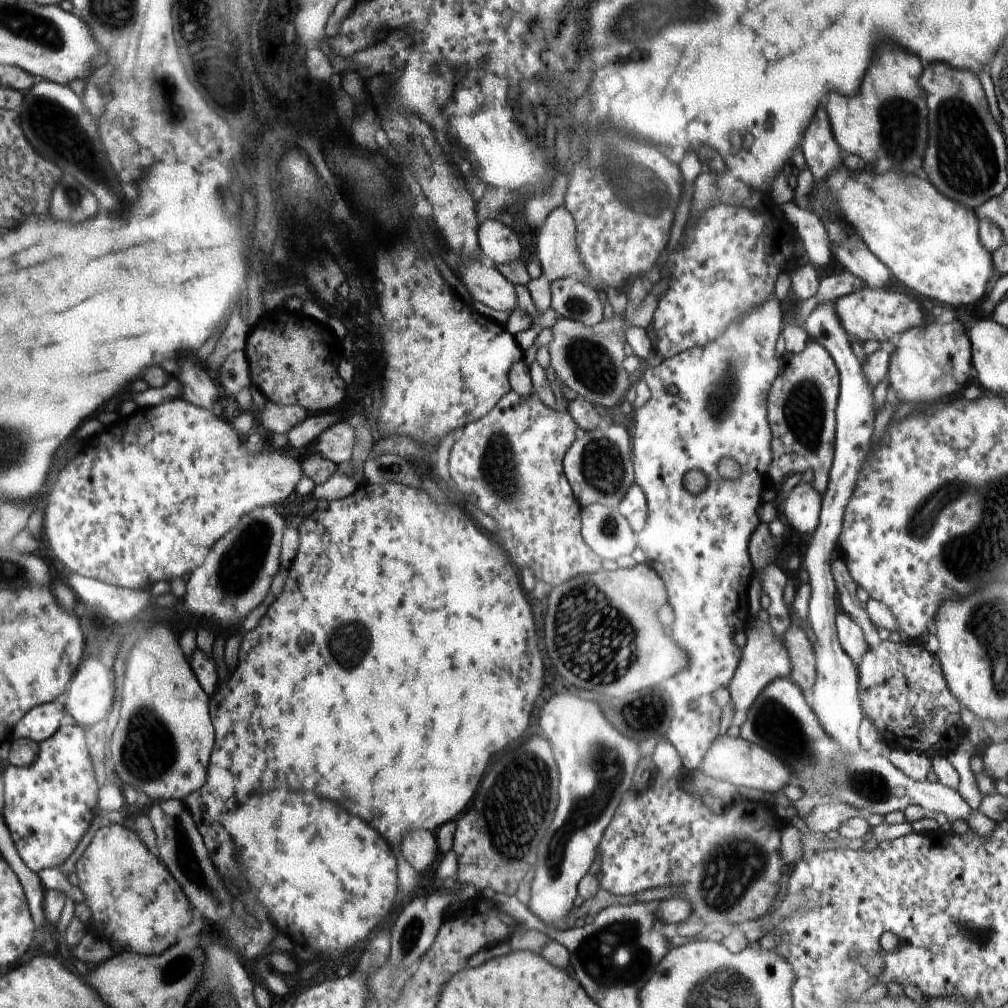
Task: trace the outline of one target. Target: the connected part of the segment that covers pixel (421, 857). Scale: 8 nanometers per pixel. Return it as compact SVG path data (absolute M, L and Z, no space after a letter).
M414 830L406 842L402 842L402 854L406 862L418 873L436 864L438 858L437 838L427 830Z

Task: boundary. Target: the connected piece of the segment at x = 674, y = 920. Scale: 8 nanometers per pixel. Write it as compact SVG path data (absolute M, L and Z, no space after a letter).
M676 895L669 900L660 901L656 910L665 923L665 934L669 935L670 942L675 947L682 945L685 939L678 937L678 929L683 921L693 916L691 903L680 895Z

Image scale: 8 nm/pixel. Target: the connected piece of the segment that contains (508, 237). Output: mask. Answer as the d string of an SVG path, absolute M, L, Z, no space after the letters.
M486 220L478 228L478 240L483 259L493 266L517 264L522 259L518 236L498 220Z

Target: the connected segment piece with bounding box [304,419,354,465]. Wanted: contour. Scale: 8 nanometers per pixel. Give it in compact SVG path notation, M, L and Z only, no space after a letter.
M340 419L330 424L326 430L322 430L322 434L307 448L304 456L313 452L320 458L338 465L351 460L352 448L354 448L354 430Z

